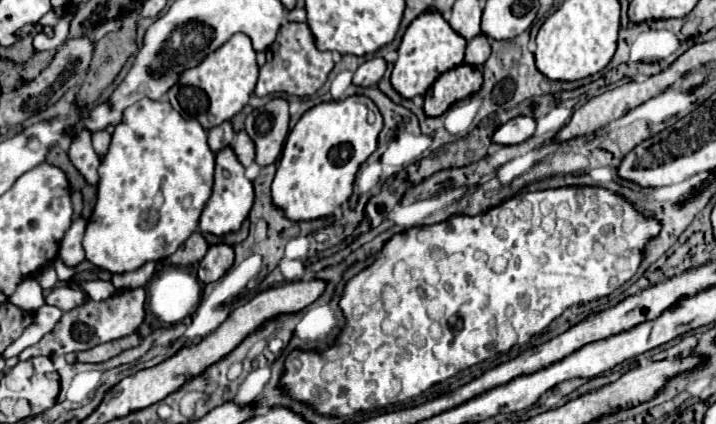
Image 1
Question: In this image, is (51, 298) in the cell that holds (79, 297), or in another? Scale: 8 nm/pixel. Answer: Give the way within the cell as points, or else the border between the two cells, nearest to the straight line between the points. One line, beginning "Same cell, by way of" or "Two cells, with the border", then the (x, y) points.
Same cell, by way of (61, 294)

